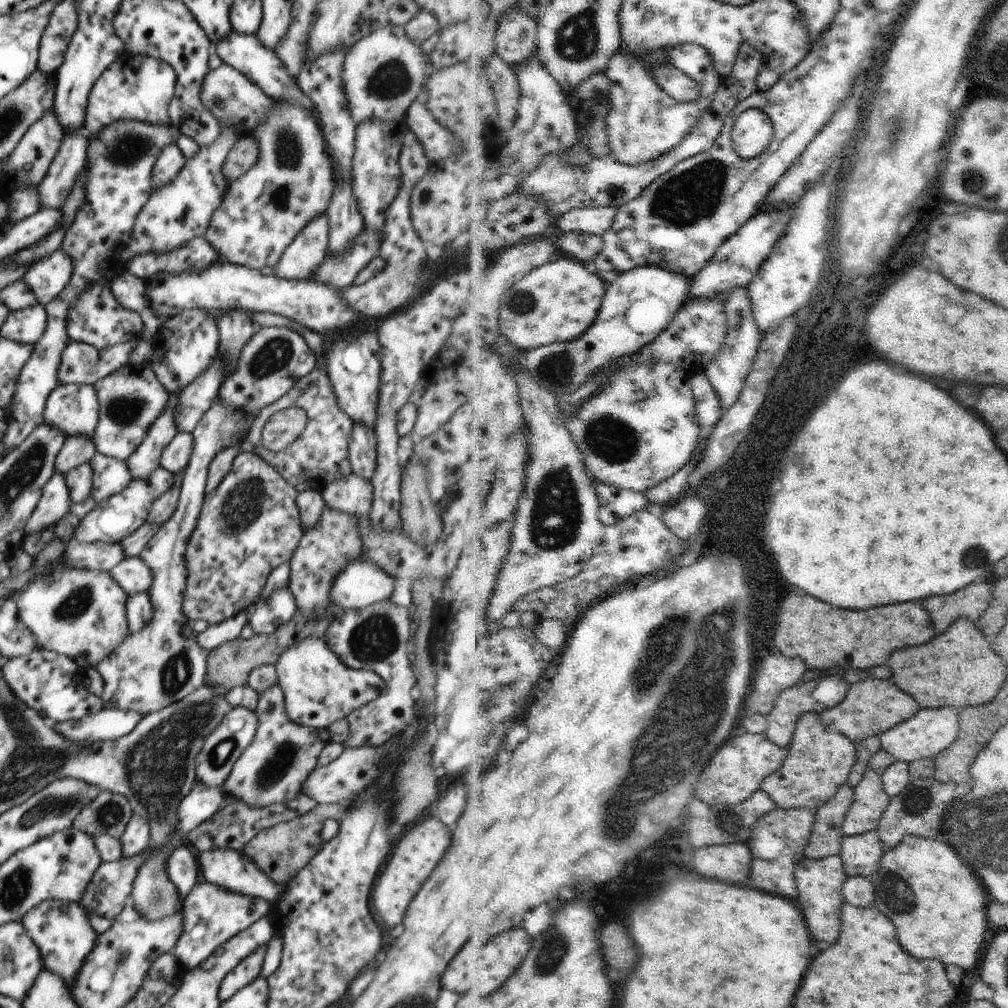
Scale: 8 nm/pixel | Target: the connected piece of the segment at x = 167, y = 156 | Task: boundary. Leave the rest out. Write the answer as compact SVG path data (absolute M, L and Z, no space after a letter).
M174 145L164 147L155 162L151 174L151 190L159 189L162 185L168 184L178 176L178 173L184 168L186 162L182 151Z

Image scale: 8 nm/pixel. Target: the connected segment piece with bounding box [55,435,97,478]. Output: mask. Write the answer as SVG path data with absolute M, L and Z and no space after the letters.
M85 436L66 437L55 462L55 472L64 475L78 465L90 462L97 451L95 444Z

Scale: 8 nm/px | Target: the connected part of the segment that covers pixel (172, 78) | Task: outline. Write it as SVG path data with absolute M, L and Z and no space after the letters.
M124 51L103 71L92 87L86 108L86 130L90 134L98 134L104 127L120 119L170 125L168 105L175 91L176 77L176 71L161 60Z

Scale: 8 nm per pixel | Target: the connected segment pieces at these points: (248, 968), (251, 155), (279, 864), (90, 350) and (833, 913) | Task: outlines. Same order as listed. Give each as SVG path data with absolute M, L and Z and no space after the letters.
M261 946L237 964L220 983L218 998L221 1002L234 996L241 988L249 985L254 979L258 978L260 968L263 967L263 960L267 953L266 946Z
M252 134L238 137L223 164L225 177L231 182L244 176L258 162L259 156L259 144Z
M318 803L316 808L294 820L281 822L260 831L244 848L244 852L274 880L286 884L302 870L321 849L320 831L326 818L338 818L344 812L342 804Z
M70 340L62 353L58 378L62 384L93 385L97 380L130 364L129 356L137 347L135 340L126 341L105 349Z
M842 855L829 856L823 859L802 860L797 866L797 879L800 891L798 904L806 914L811 931L816 940L836 944L840 940L843 927L843 907L845 906L845 884L849 880L845 860Z

